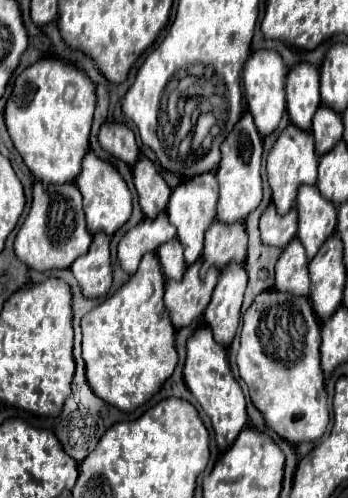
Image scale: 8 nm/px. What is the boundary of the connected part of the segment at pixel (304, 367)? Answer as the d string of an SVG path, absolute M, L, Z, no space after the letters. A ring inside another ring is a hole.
M269 289L259 293L243 315L241 347L237 353L239 375L247 383L249 397L263 413L267 427L289 443L317 441L329 423L319 345L319 319L307 297Z

